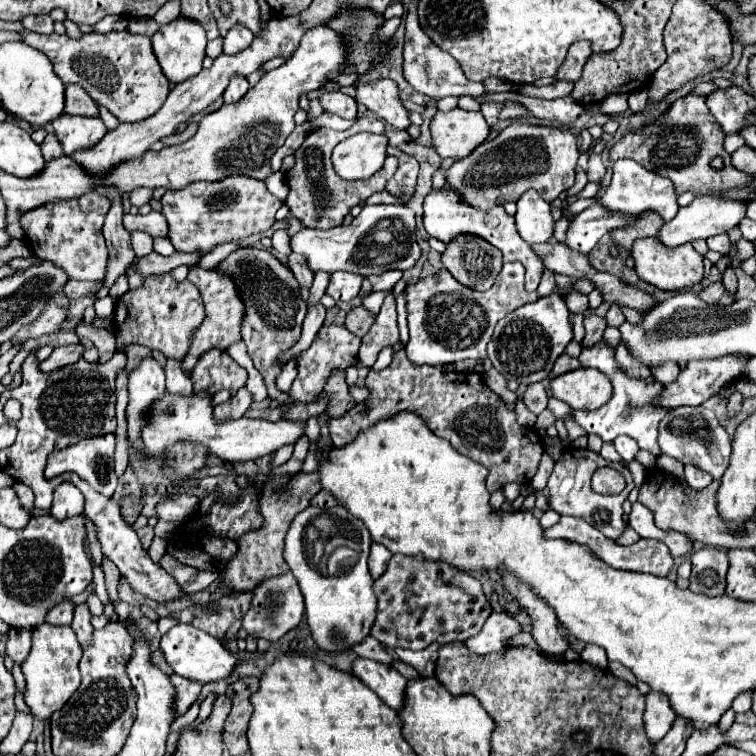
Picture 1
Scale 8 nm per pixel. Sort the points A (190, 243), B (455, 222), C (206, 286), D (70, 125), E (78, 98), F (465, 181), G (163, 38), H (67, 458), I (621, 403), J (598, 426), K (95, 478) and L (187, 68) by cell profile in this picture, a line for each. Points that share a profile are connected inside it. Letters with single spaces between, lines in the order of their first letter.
A
B
C
D
E
F
G L
H K
I J

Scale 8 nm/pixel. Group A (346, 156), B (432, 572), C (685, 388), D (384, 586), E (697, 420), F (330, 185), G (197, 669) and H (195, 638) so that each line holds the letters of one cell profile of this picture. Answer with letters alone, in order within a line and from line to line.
A
B D
C
E
F
G H

